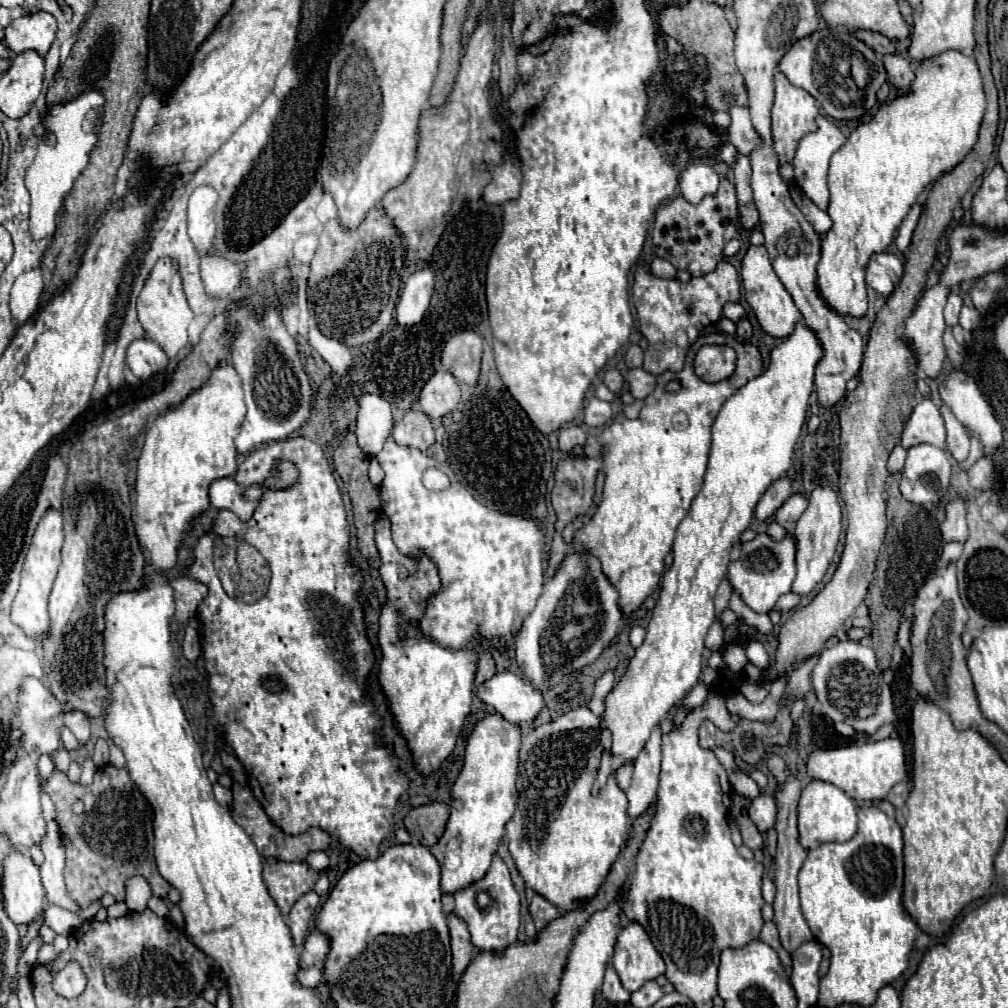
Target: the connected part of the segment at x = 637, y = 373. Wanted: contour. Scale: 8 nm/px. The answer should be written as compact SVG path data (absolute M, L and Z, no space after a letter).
M637 367L637 369L629 369L627 373L627 381L629 381L629 391L635 399L645 399L657 385L655 375L647 373L645 369Z

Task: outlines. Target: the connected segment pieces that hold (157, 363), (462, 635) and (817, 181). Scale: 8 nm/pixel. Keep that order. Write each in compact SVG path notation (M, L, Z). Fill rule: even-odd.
M141 337L127 349L127 365L139 379L149 379L167 367L167 355L155 341Z
M387 439L385 447L383 447L375 457L377 457L381 469L385 471L385 479L383 479L383 483L381 483L381 507L383 507L383 513L387 513L389 519L391 519L391 523L393 523L393 541L395 541L395 545L399 547L401 553L411 555L411 557L419 557L421 553L423 553L423 555L429 555L429 557L435 561L435 565L437 565L437 569L439 569L441 583L443 583L441 591L435 593L435 595L429 599L429 603L427 603L427 613L425 613L423 619L421 619L421 629L423 629L423 633L429 635L429 637L433 637L433 639L439 641L441 645L451 647L451 649L463 649L463 647L467 647L469 643L473 643L473 641L477 639L477 637L475 637L477 633L479 633L479 639L491 641L497 649L501 649L501 647L511 647L511 645L515 643L515 635L517 635L519 629L521 629L521 623L523 623L525 617L531 613L531 609L535 607L535 603L537 603L537 599L539 599L539 595L541 595L541 591L543 591L543 579L545 579L545 577L543 577L543 571L541 571L543 531L539 529L539 523L537 523L535 519L523 519L523 517L505 515L505 513L487 509L485 505L481 505L481 503L455 479L455 475L453 475L453 471L451 471L451 467L449 467L447 463L437 463L437 461L433 461L431 457L423 455L419 449L401 447L401 445L397 445L393 439ZM429 467L435 467L435 469L443 471L443 473L449 477L451 483L449 483L447 489L443 489L443 491L429 491L429 489L423 485L423 471L429 469Z
M817 117L817 131L809 133L799 141L797 153L793 158L794 181L805 191L805 195L819 207L829 207L829 189L827 189L827 169L831 155L845 143L845 135L837 129L837 125L829 117Z

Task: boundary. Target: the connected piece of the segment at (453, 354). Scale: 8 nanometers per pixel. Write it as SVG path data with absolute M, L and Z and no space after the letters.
M461 331L451 337L441 353L443 367L459 381L475 385L481 369L481 349L483 341L473 331Z

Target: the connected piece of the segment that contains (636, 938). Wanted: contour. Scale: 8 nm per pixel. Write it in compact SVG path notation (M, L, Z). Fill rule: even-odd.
M629 923L621 929L615 943L613 967L623 987L631 993L665 973L665 961L639 923Z

